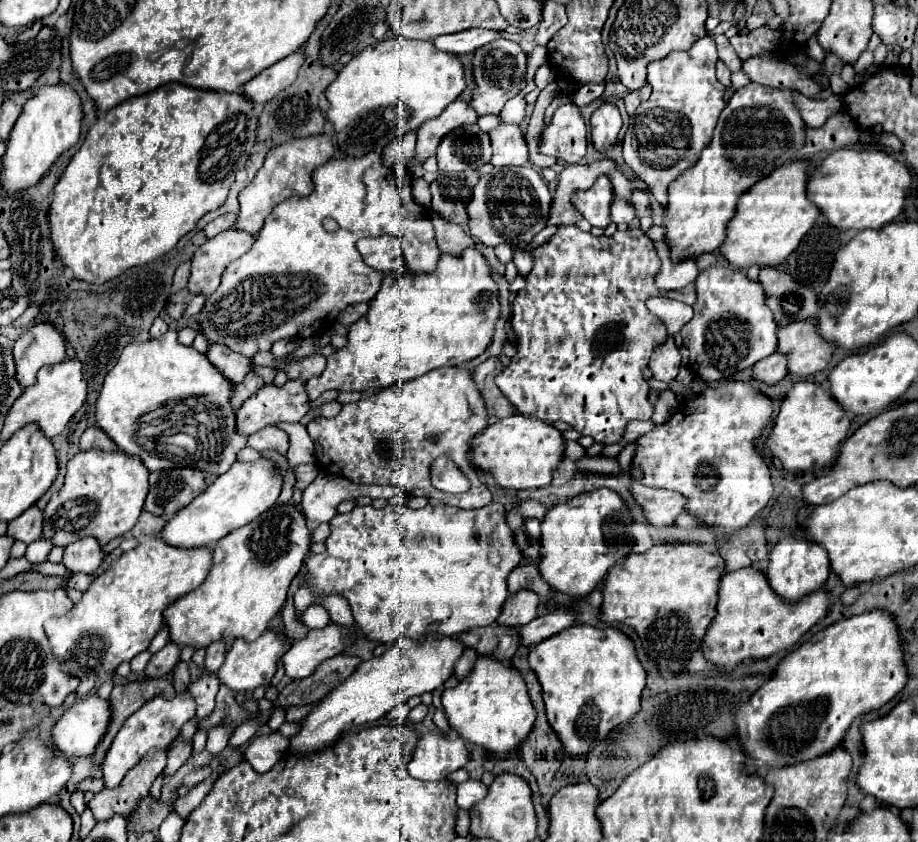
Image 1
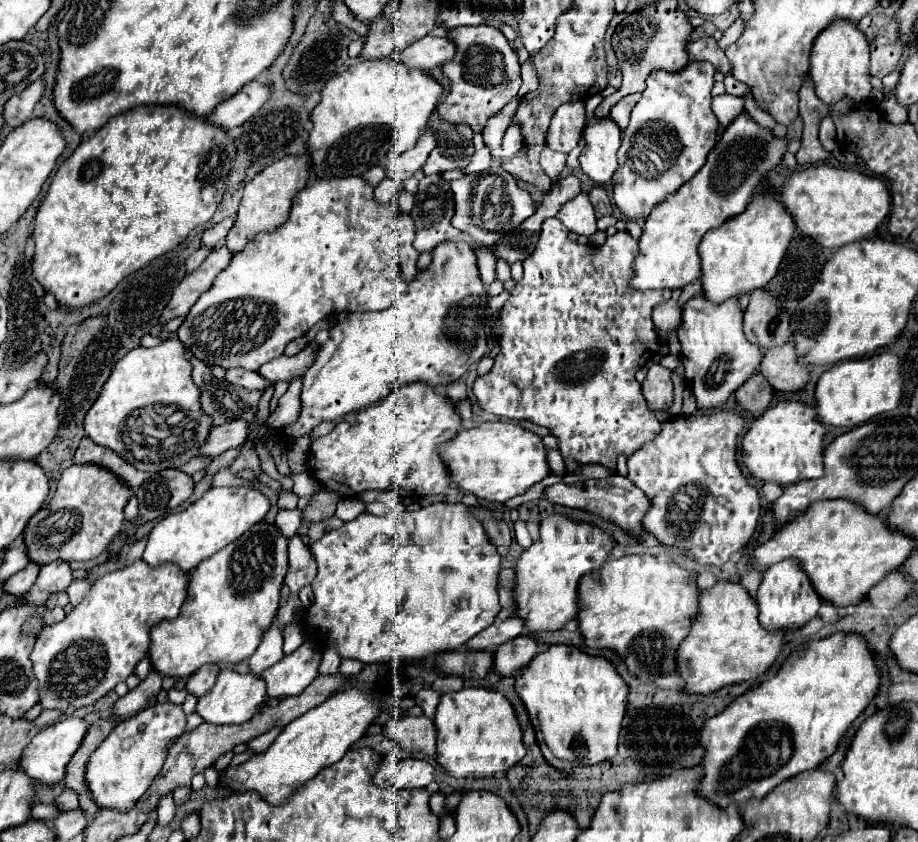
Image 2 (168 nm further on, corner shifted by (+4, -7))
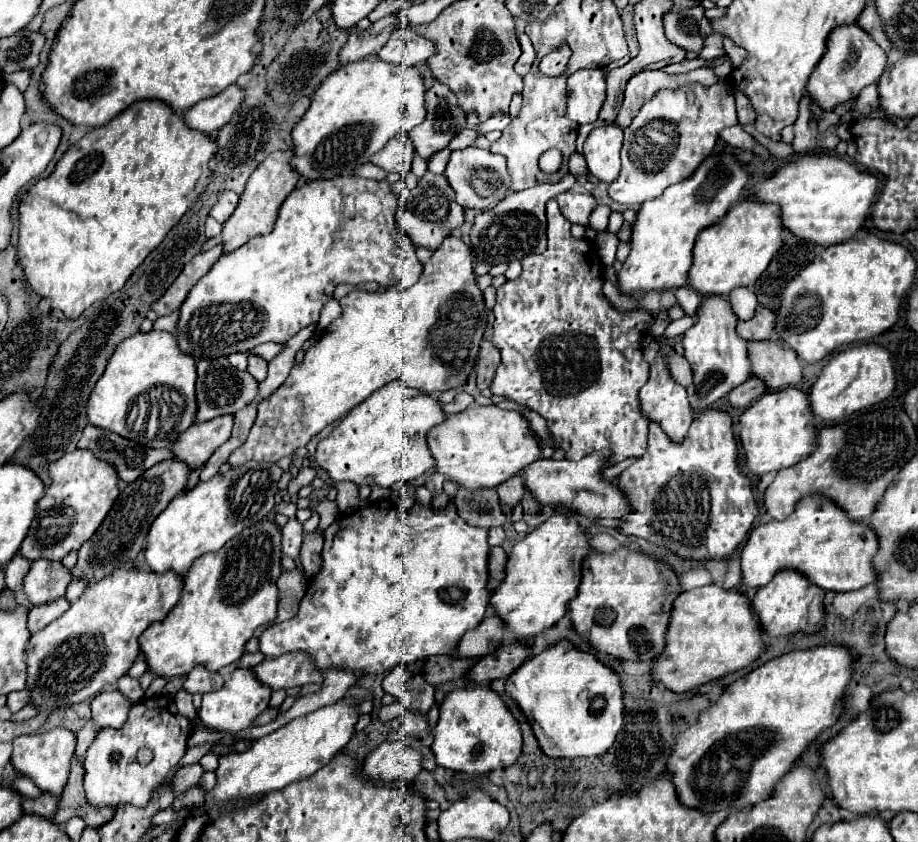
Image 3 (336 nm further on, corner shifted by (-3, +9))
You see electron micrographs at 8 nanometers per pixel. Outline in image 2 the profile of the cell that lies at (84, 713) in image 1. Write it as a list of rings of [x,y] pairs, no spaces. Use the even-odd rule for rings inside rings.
[[[64,718],[48,728],[44,728],[42,732],[38,732],[38,736],[34,736],[34,740],[24,748],[24,752],[20,754],[20,760],[18,760],[18,768],[22,768],[36,784],[46,784],[46,786],[52,786],[52,784],[58,784],[64,780],[64,768],[66,764],[70,762],[72,754],[78,750],[80,746],[80,740],[84,740],[86,736],[86,730],[88,730],[88,724],[80,718]]]

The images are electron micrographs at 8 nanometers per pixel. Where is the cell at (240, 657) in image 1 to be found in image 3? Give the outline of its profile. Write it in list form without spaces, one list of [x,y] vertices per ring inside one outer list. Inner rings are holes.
[[[235,668],[229,680],[225,680],[223,688],[219,692],[207,692],[203,694],[203,706],[199,710],[199,718],[203,724],[217,728],[221,732],[239,732],[251,726],[251,722],[269,706],[271,690],[263,688],[259,680],[255,680],[251,668]]]

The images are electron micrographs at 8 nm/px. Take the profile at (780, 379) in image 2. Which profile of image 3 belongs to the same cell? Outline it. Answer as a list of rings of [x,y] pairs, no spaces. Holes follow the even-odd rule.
[[[779,340],[749,342],[749,360],[753,376],[765,380],[771,390],[793,386],[803,378],[801,360]]]

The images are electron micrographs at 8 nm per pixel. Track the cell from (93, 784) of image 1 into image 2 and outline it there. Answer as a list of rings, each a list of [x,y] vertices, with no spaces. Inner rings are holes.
[[[68,788],[62,790],[62,794],[54,800],[54,804],[58,806],[60,812],[70,812],[70,810],[76,810],[76,808],[78,808],[76,794],[74,794],[74,792],[68,792]]]

